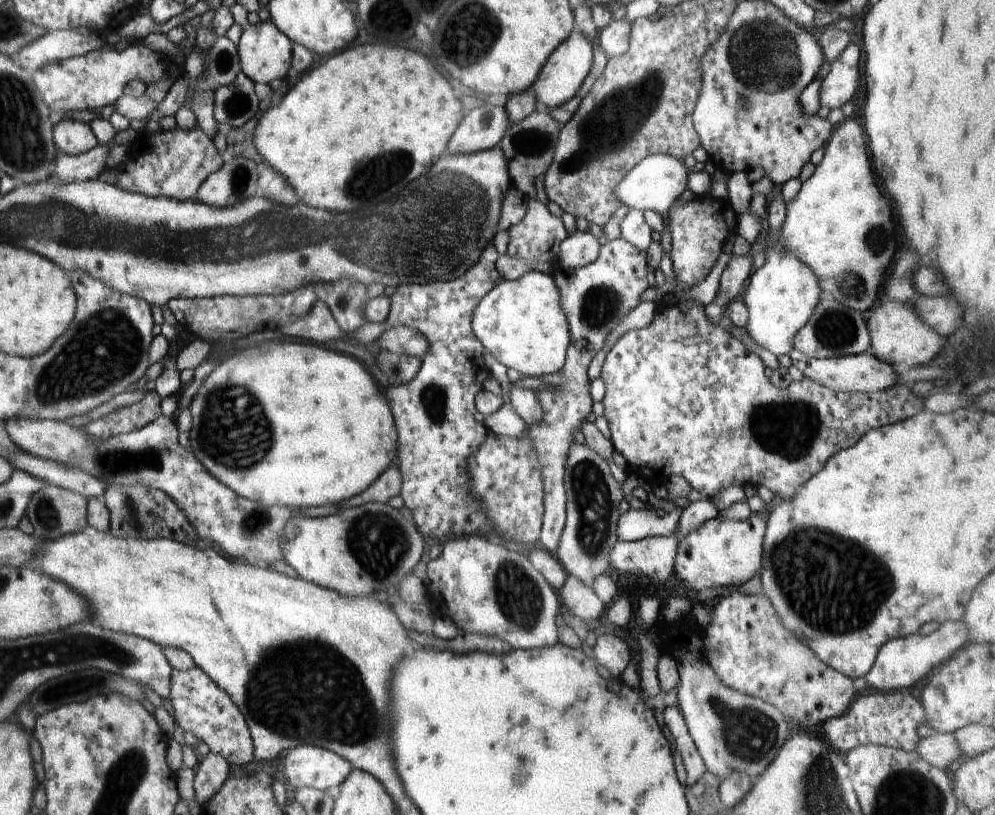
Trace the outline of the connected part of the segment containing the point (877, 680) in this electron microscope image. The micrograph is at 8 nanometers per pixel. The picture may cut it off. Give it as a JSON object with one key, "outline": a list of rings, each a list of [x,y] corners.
{"outline":[[[961,619],[944,622],[938,630],[928,636],[921,636],[917,633],[905,638],[894,639],[882,646],[878,652],[878,660],[865,677],[867,685],[880,691],[900,690],[900,688],[918,685],[928,672],[933,672],[938,666],[946,663],[958,650],[968,644],[968,636],[966,623]]]}

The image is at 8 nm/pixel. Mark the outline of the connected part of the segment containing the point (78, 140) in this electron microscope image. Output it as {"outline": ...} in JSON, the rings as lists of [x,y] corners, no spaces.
{"outline":[[[69,116],[53,126],[53,142],[56,150],[74,157],[96,149],[99,144],[90,130],[90,124],[82,124]]]}

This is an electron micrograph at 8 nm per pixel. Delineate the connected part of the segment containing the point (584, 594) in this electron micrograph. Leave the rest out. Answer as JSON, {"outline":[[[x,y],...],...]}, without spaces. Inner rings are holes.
{"outline":[[[571,575],[567,576],[560,596],[563,610],[579,616],[584,622],[596,620],[606,608],[588,585]]]}

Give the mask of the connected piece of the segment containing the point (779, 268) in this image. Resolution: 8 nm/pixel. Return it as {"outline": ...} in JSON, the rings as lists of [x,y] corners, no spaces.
{"outline":[[[772,245],[767,247],[765,253],[764,266],[753,270],[744,292],[743,304],[749,319],[746,330],[750,338],[770,354],[790,355],[793,339],[814,313],[814,308],[821,300],[819,294],[822,290],[815,275],[789,250],[784,251]]]}

